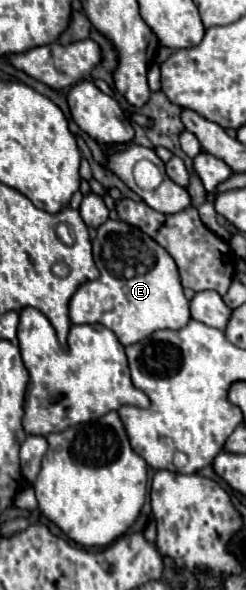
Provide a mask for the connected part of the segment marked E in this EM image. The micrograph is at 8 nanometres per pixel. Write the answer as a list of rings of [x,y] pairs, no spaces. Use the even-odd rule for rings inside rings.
[[[108,219],[96,229],[96,239],[92,241],[92,253],[94,253],[94,263],[100,271],[100,277],[94,281],[82,283],[78,291],[72,295],[70,305],[68,305],[72,323],[76,325],[78,323],[100,323],[108,327],[122,345],[132,345],[148,337],[152,331],[182,329],[190,321],[188,299],[184,297],[174,259],[168,255],[164,247],[160,247],[152,237],[142,233],[138,227],[128,225],[120,219]]]

